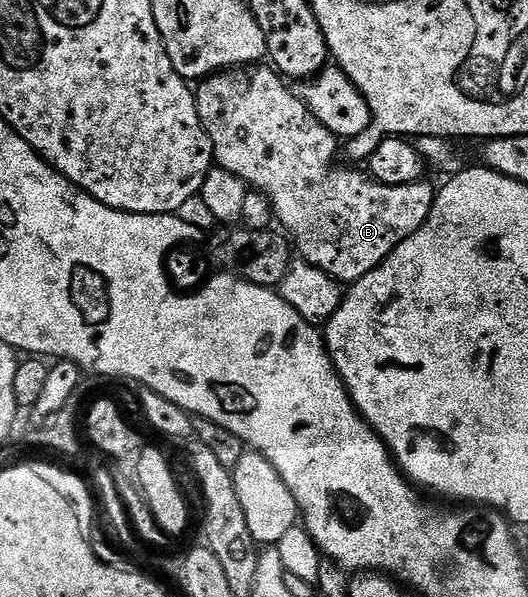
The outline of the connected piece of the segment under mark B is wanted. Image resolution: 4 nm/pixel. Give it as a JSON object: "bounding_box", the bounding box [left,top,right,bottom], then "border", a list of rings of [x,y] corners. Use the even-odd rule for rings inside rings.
{"bounding_box":[195,62,437,286],"border":[[[264,62],[225,68],[207,78],[201,79],[198,87],[195,89],[200,121],[212,143],[212,154],[215,163],[230,174],[242,178],[245,184],[251,186],[269,200],[275,223],[277,225],[280,223],[281,226],[279,225],[279,227],[290,237],[299,259],[313,264],[318,270],[324,271],[327,275],[339,281],[341,285],[351,286],[356,281],[366,278],[366,274],[370,274],[370,270],[378,267],[395,248],[402,242],[406,242],[406,238],[410,238],[410,234],[414,234],[414,230],[418,230],[422,226],[422,222],[426,222],[426,218],[432,209],[432,204],[436,201],[437,189],[435,187],[431,188],[430,185],[426,184],[427,182],[408,185],[384,185],[377,180],[373,180],[367,171],[355,172],[352,168],[336,168],[336,152],[338,156],[337,137],[333,136],[330,130],[326,130],[326,126],[322,126],[322,122],[318,122],[318,118],[314,118],[312,111],[304,105],[303,99],[297,93],[295,96],[287,86],[289,87],[285,77],[281,76],[275,67],[269,66]]]}

